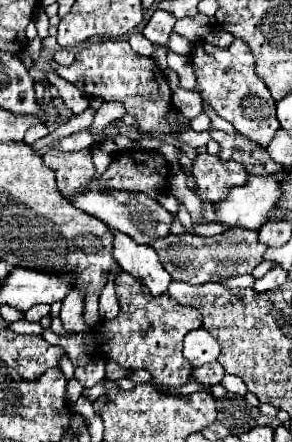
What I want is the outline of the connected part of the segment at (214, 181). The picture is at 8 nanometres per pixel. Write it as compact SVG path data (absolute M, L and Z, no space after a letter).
M201 154L199 158L195 158L193 168L197 180L195 194L205 202L223 200L229 188L245 184L245 180L249 178L249 174L245 172L245 168L241 168L241 164L233 162L221 164L221 160L217 160L217 156L211 154Z

